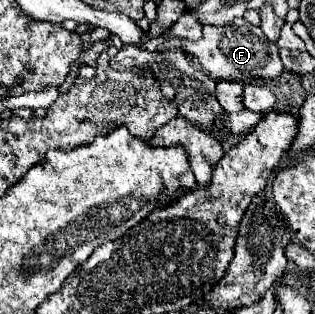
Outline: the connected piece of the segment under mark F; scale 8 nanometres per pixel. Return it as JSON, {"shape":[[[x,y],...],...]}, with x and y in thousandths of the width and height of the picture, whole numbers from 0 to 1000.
{"shape":[[[746,57],[714,83],[651,83],[644,115],[625,134],[584,121],[530,118],[521,153],[581,153],[587,166],[632,185],[638,210],[670,236],[676,255],[873,255],[898,236],[898,197],[886,185],[886,153],[848,127],[822,83],[790,76],[778,57]]]}

